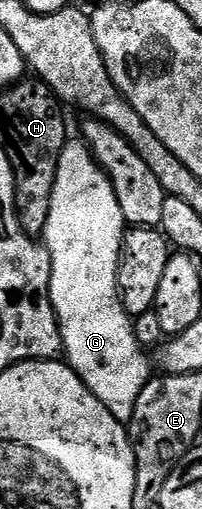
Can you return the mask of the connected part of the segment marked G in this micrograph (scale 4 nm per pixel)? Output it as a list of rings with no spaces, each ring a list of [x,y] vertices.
[[[69,140],[64,143],[58,156],[58,172],[54,180],[54,192],[50,200],[50,216],[42,235],[43,245],[52,258],[52,282],[50,296],[56,319],[60,325],[60,335],[64,345],[62,354],[67,365],[86,384],[86,388],[96,391],[98,400],[118,421],[131,422],[138,396],[142,388],[153,377],[154,371],[148,367],[145,347],[138,344],[132,327],[133,319],[124,310],[120,302],[120,250],[124,246],[126,223],[118,196],[112,187],[112,181],[100,167],[95,155],[83,140]]]

